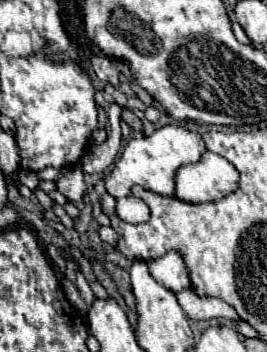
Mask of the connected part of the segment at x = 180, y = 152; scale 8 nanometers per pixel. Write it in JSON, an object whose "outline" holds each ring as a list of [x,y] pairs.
{"outline":[[[162,126],[158,130],[154,130],[154,134],[144,136],[144,138],[132,138],[122,156],[116,160],[114,170],[110,172],[110,176],[106,178],[107,192],[116,192],[114,200],[116,200],[116,216],[124,222],[132,222],[132,224],[140,224],[140,222],[148,222],[150,220],[150,210],[146,206],[144,200],[136,198],[130,190],[132,186],[142,186],[146,190],[162,194],[163,196],[174,196],[175,182],[174,172],[192,162],[200,162],[202,154],[206,152],[206,144],[202,140],[202,136],[196,130],[188,130],[186,126]]]}

